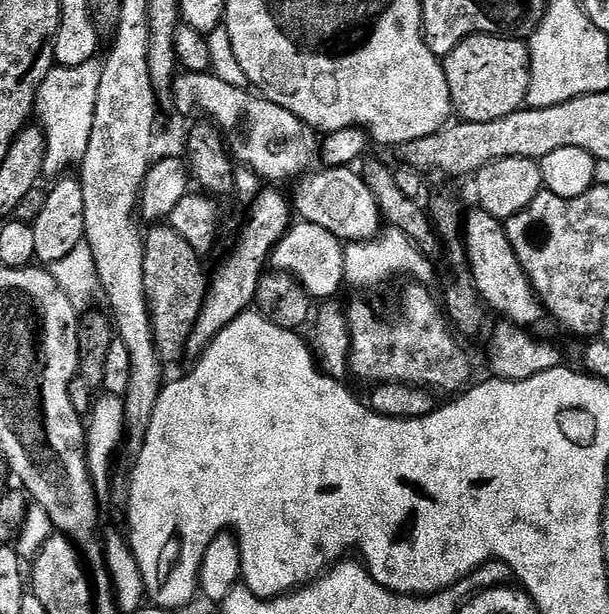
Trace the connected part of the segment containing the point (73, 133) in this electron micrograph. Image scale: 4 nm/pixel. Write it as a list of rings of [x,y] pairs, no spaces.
[[[92,59],[73,69],[54,68],[44,74],[35,108],[38,117],[41,117],[39,123],[44,130],[47,143],[46,157],[43,160],[46,178],[65,172],[70,165],[78,166],[89,151],[89,141],[93,135],[93,117],[97,107],[97,91],[101,87],[103,61]]]

